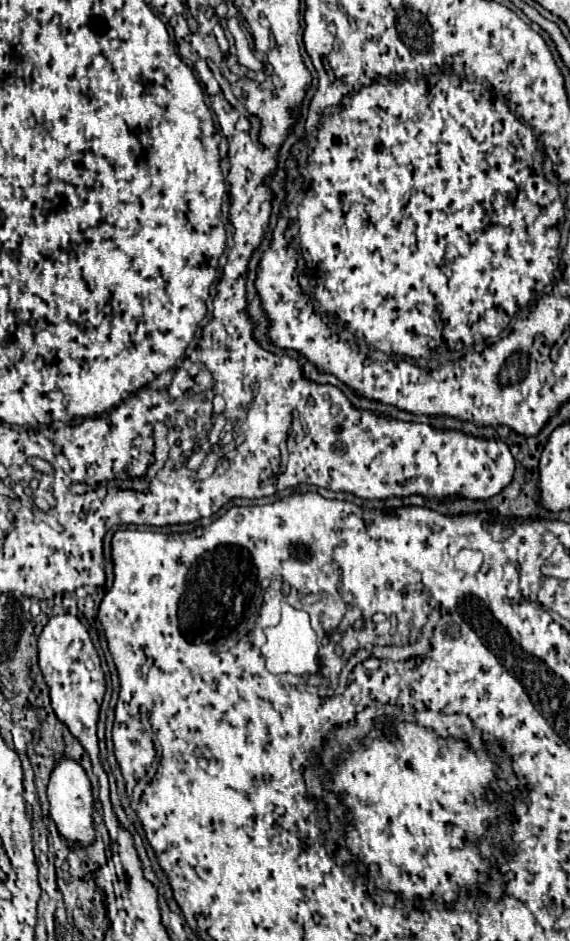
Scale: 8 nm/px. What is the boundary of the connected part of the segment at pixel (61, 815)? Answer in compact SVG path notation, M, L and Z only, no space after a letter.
M62 760L54 768L48 784L48 800L50 800L50 816L54 818L58 832L64 838L74 842L74 846L86 846L94 842L96 832L92 824L92 790L90 790L90 780L80 764L72 760Z

